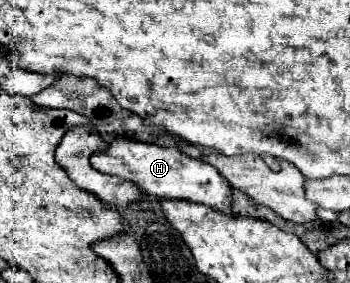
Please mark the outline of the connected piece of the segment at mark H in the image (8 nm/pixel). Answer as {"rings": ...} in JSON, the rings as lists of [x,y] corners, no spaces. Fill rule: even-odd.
{"rings":[[[114,139],[108,151],[92,155],[92,165],[100,173],[122,177],[140,187],[140,191],[150,199],[184,199],[192,203],[202,203],[224,215],[234,215],[232,211],[232,191],[224,177],[212,167],[198,159],[182,155],[176,147],[160,147],[154,143],[140,143],[132,139]]]}

